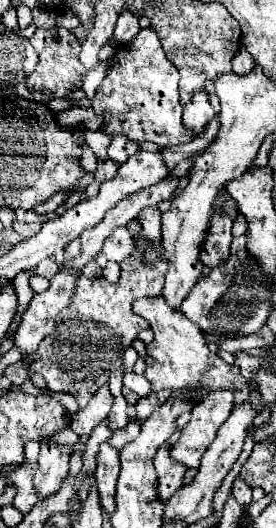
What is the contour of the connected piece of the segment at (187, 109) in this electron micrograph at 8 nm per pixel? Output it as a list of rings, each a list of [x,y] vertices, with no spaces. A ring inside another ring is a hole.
[[[197,91],[197,95],[193,95],[193,99],[183,107],[183,123],[191,127],[195,133],[199,133],[205,127],[205,123],[215,115],[207,99],[209,99],[207,91]],[[195,99],[201,99],[201,101],[195,101]]]

